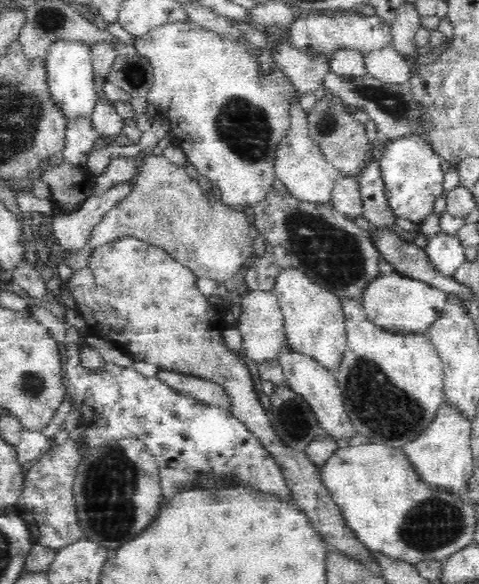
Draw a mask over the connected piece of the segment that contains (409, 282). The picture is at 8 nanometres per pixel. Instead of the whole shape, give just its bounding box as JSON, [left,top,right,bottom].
[358,270,446,332]

